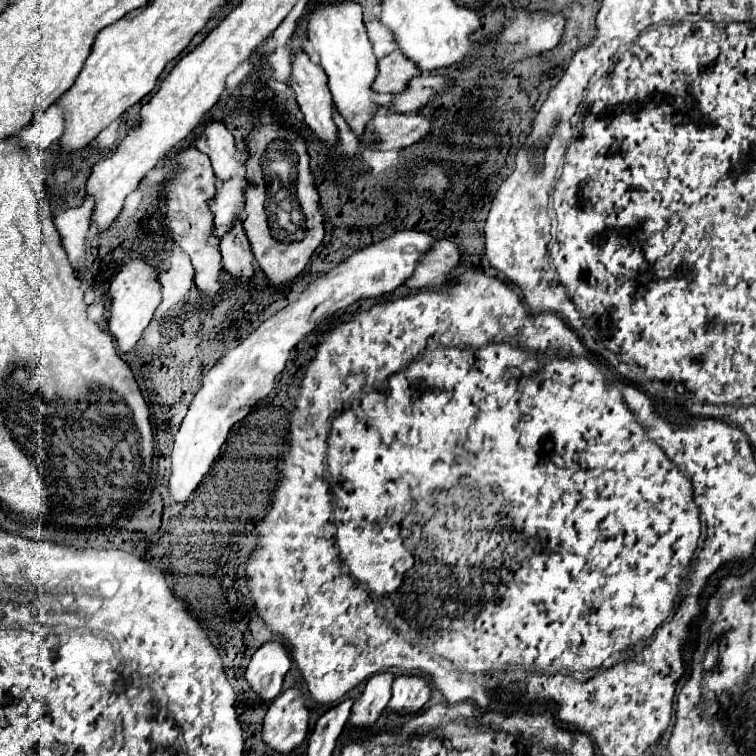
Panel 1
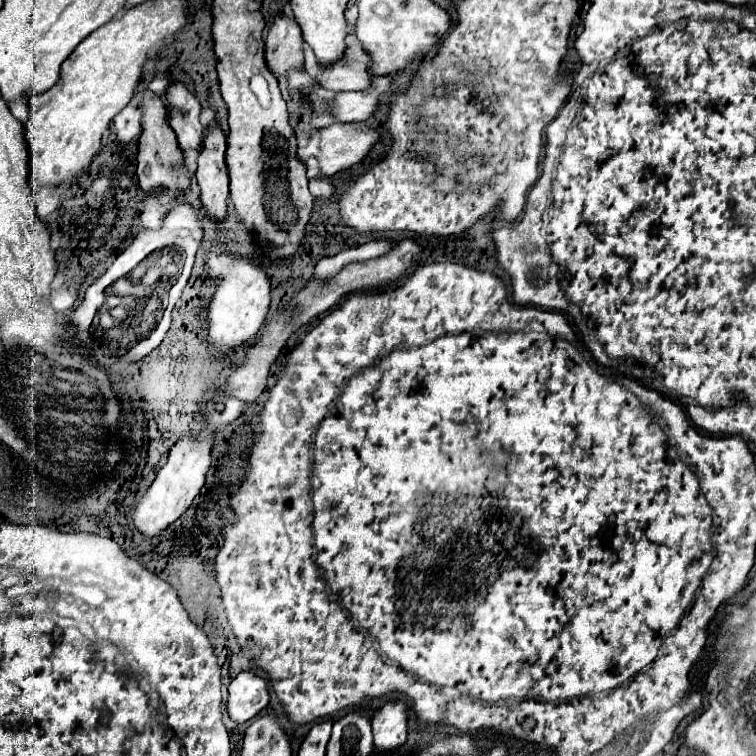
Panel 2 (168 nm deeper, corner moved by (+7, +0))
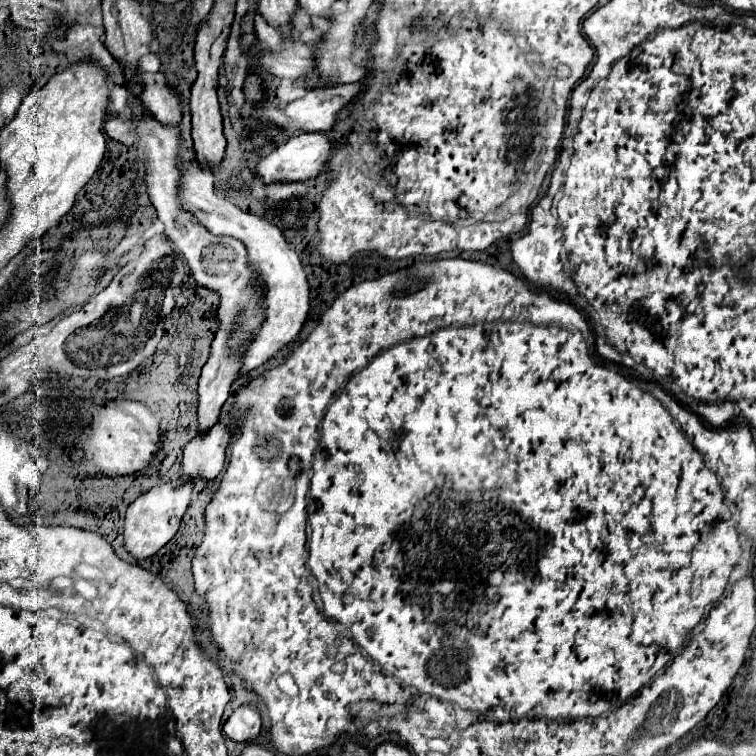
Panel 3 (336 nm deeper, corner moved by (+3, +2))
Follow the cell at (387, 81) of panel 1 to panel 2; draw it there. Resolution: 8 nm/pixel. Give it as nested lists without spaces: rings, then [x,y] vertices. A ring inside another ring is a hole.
[[[347,38],[345,60],[331,68],[321,68],[319,84],[331,90],[367,90],[373,74],[369,72],[369,54],[357,38]]]

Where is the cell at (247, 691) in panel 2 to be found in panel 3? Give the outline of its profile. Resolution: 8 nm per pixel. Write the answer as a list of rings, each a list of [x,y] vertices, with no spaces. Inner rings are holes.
[[[253,706],[237,708],[223,728],[225,736],[239,744],[253,742],[259,736],[259,730],[261,730],[261,716],[259,710]]]

